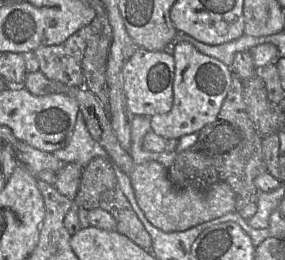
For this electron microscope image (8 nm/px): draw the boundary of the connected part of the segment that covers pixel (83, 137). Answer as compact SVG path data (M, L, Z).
M80 111L67 144L52 154L65 163L76 163L81 167L85 167L95 157L111 160L107 152L90 135Z

